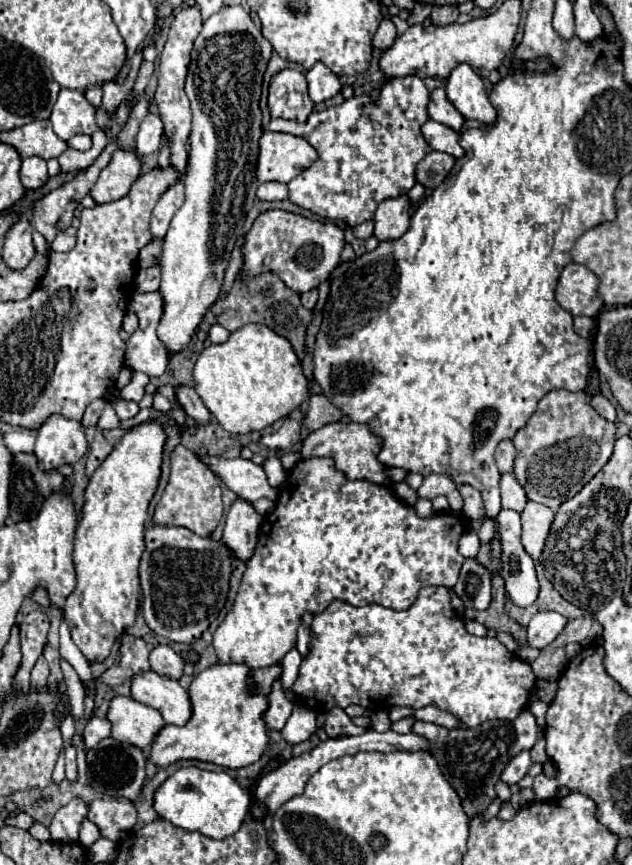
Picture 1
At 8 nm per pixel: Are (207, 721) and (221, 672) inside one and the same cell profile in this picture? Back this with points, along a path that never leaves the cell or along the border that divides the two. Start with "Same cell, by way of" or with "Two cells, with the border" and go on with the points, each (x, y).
Same cell, by way of (212, 716), (213, 690)

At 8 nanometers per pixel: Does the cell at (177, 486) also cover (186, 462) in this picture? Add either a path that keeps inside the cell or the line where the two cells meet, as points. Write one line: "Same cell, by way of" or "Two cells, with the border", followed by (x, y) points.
Same cell, by way of (174, 477)

